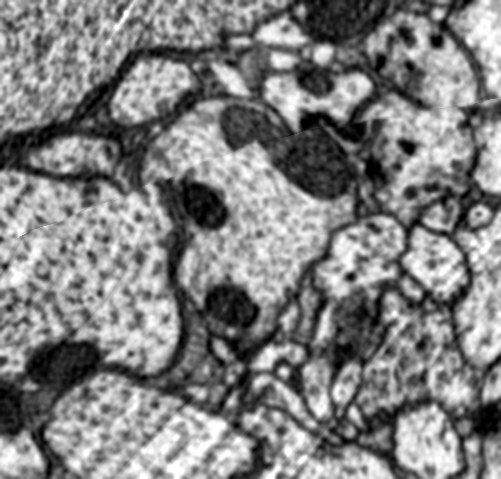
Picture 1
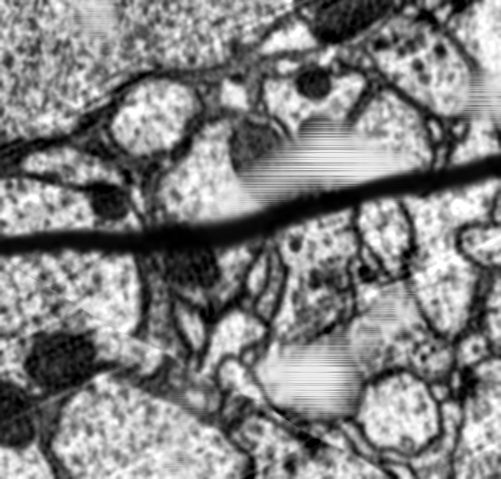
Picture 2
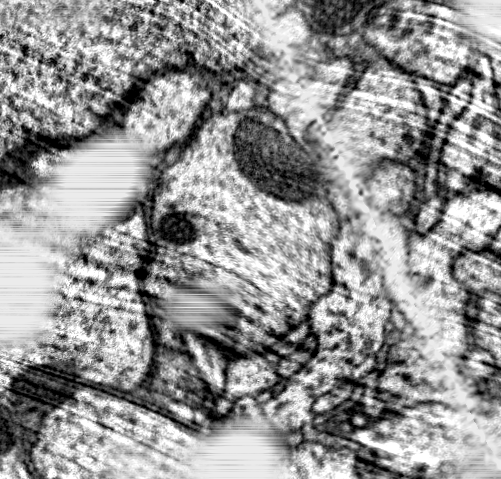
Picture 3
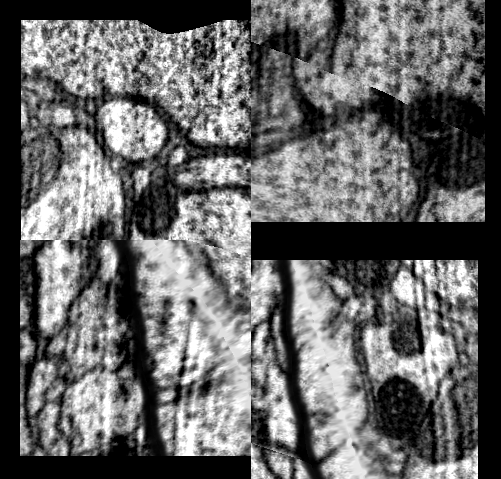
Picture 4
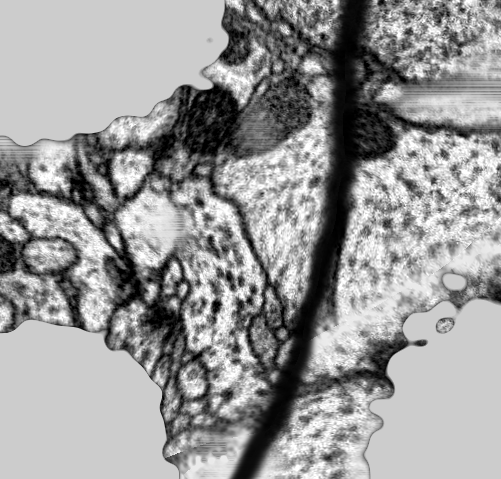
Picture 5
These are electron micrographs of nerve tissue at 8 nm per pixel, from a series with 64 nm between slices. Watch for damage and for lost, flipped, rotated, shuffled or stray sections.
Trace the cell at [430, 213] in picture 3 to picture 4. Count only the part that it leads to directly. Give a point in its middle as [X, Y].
[279, 463]

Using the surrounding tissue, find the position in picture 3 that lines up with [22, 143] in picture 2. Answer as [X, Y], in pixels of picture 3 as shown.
[41, 147]

